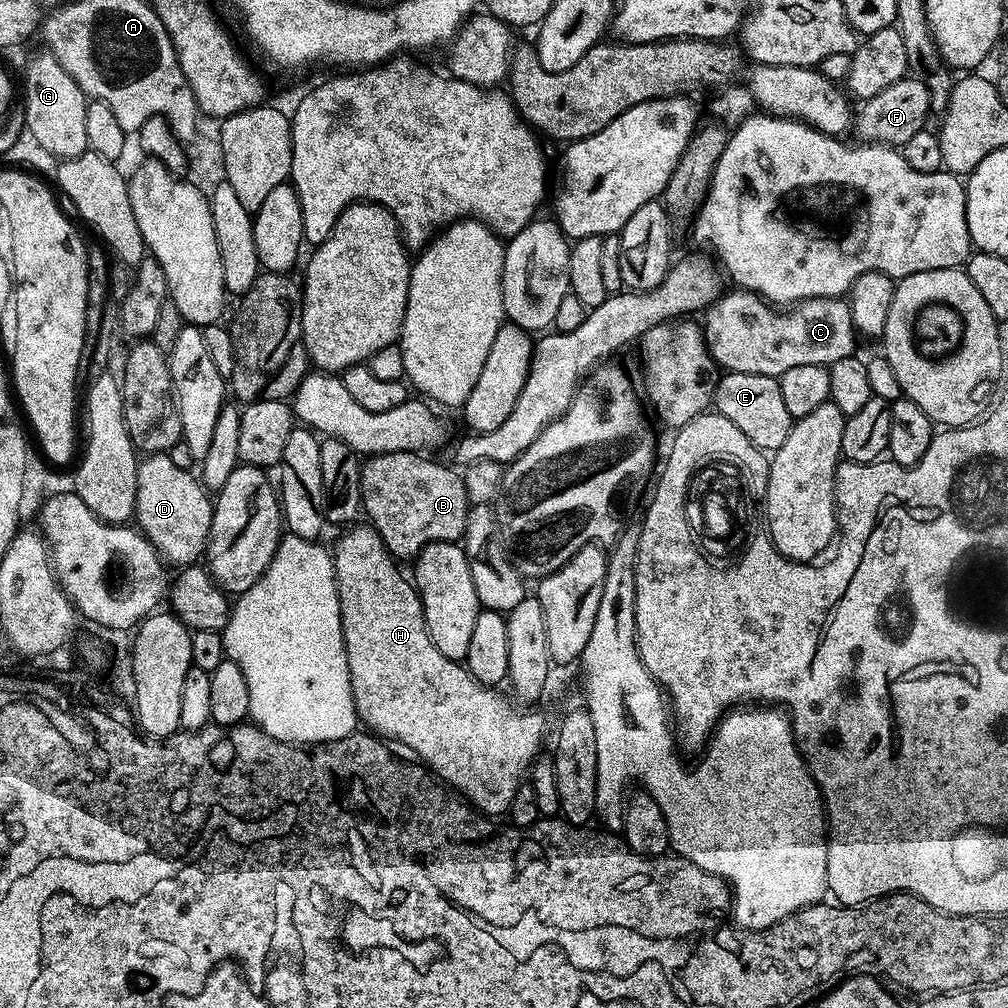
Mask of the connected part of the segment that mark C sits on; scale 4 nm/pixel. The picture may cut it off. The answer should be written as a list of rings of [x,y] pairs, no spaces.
[[[725,291],[702,312],[708,352],[724,372],[778,378],[793,366],[827,366],[857,351],[858,333],[847,299],[810,298],[781,310],[756,292],[731,291]]]

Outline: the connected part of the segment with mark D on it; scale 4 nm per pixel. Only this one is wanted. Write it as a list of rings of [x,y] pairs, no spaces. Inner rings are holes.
[[[151,453],[137,465],[135,523],[167,563],[187,566],[197,563],[207,551],[213,524],[213,501],[199,479],[189,470],[175,466],[169,453]]]

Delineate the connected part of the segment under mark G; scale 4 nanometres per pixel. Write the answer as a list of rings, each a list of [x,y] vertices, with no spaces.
[[[47,50],[36,52],[24,68],[24,122],[27,135],[36,139],[44,152],[60,160],[69,160],[88,151],[86,138],[86,110],[90,101],[84,91],[62,70],[62,62]]]

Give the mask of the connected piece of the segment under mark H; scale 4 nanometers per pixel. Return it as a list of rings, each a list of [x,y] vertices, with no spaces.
[[[365,526],[365,528],[356,527],[349,527],[345,531],[349,532],[337,542],[336,548],[334,547],[332,561],[336,567],[336,589],[340,595],[340,617],[342,618],[342,630],[344,631],[348,673],[352,679],[352,697],[354,698],[354,706],[356,707],[359,723],[369,733],[375,734],[385,741],[393,742],[392,740],[397,740],[398,743],[405,744],[413,752],[411,755],[423,767],[427,768],[433,777],[439,778],[449,789],[455,790],[461,797],[467,798],[477,812],[489,818],[500,818],[503,812],[505,815],[511,809],[516,792],[525,783],[534,761],[541,755],[540,743],[544,740],[544,716],[540,712],[523,712],[520,709],[523,707],[519,703],[513,702],[507,695],[504,697],[500,690],[497,690],[495,687],[479,684],[468,673],[467,667],[461,661],[446,658],[446,654],[442,654],[442,650],[438,650],[438,646],[434,646],[434,642],[428,637],[428,627],[424,621],[424,611],[420,605],[420,594],[414,587],[413,581],[409,577],[407,580],[400,573],[401,565],[396,557],[388,553],[382,538],[377,534],[375,528],[371,526]]]

